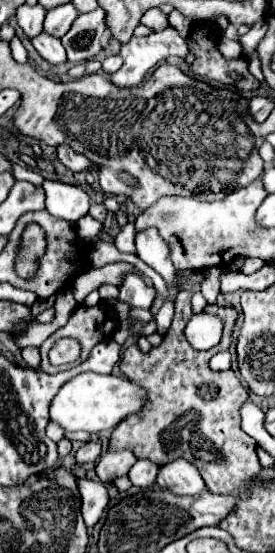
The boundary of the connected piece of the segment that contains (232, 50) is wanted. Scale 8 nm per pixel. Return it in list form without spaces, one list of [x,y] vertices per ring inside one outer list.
[[[224,36],[218,40],[218,50],[220,50],[220,54],[224,54],[224,58],[226,58],[226,56],[228,56],[228,58],[238,58],[238,56],[242,56],[240,44],[234,42],[234,40],[228,40],[228,38],[224,38]]]

